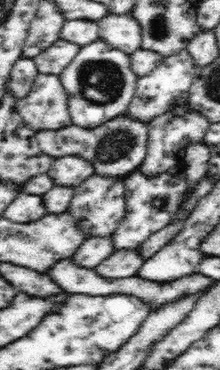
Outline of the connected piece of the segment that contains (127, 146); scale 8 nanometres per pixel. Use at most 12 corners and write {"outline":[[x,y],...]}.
{"outline":[[148,123],[35,132],[44,154],[82,156],[100,177],[134,173]]}

